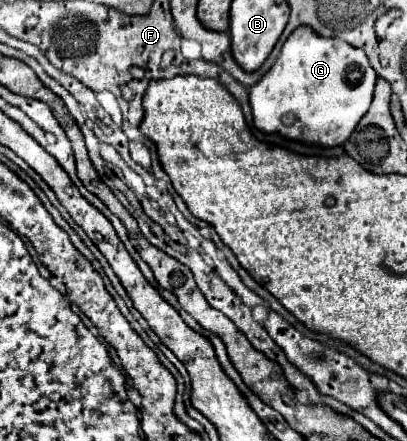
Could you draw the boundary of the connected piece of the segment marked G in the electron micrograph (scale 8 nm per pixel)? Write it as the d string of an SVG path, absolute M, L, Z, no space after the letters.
M297 27L297 31L293 31L293 35L289 35L289 39L283 43L273 67L249 89L253 123L265 133L279 133L287 139L335 147L349 139L359 119L369 109L375 83L377 73L369 65L365 51L345 43L343 39L321 37L311 27Z

